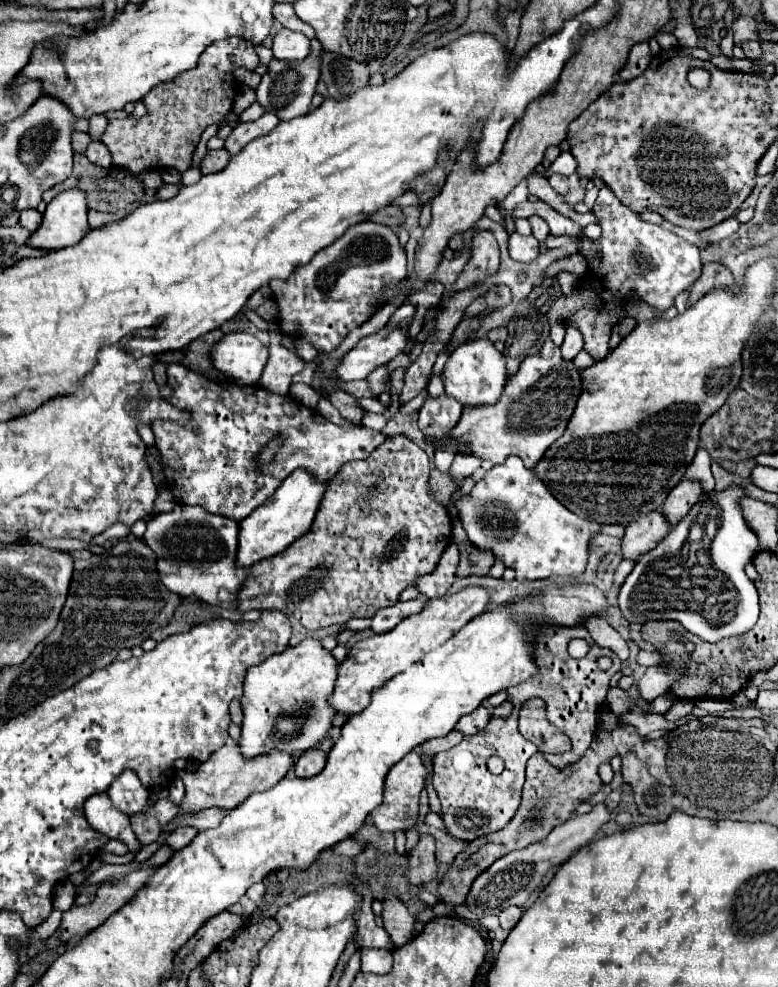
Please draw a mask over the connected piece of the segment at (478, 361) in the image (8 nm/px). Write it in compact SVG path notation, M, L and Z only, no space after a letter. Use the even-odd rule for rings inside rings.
M469 339L451 353L443 369L443 381L445 391L461 405L493 405L497 403L507 381L505 357L493 347L489 339Z

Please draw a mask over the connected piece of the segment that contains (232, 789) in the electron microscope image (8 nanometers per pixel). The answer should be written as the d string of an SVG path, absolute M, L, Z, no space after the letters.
M227 741L221 749L217 749L207 761L203 761L199 765L195 775L179 771L179 777L183 777L183 783L187 787L185 797L179 807L183 813L197 813L197 811L203 811L209 807L231 811L237 805L241 805L251 793L271 789L281 777L287 775L291 763L293 763L293 755L283 753L283 751L277 751L277 753L273 751L269 755L261 755L257 759L245 759L237 747L237 743Z

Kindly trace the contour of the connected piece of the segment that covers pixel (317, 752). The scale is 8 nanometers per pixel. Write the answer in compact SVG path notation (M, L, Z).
M309 749L297 759L295 775L297 777L313 777L323 771L325 763L327 763L327 753L323 753L321 749Z

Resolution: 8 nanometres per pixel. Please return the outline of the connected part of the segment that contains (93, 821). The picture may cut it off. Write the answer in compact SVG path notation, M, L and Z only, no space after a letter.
M99 793L93 795L85 801L85 819L89 821L89 825L111 837L111 839L119 839L123 841L133 853L137 853L141 849L141 843L137 841L131 823L129 823L129 815L121 813L111 801L107 793Z

